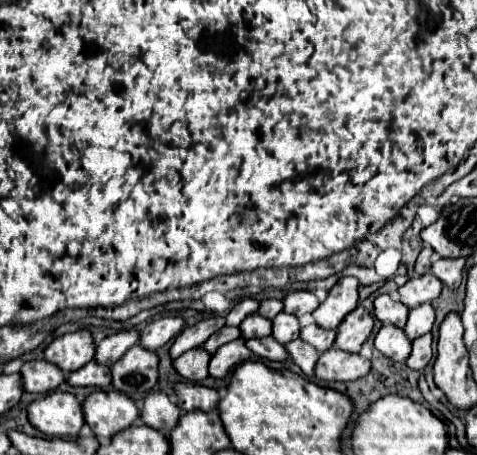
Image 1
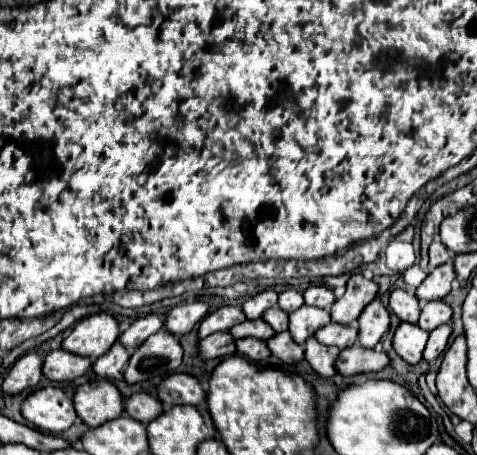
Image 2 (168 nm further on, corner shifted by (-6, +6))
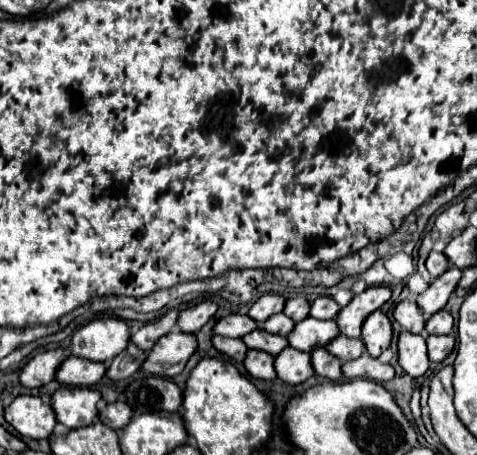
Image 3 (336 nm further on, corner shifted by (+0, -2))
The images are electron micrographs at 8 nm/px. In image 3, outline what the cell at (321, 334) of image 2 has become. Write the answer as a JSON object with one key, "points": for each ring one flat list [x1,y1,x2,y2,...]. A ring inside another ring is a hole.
{"points":[[337,336,331,340,329,346,325,346,325,350,329,350,333,356,337,356,341,362,357,358,363,354,365,344,361,338,345,338,345,336]]}

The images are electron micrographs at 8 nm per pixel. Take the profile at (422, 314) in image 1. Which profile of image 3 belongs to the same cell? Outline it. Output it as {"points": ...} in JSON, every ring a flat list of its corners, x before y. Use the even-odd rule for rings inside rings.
{"points":[[439,310,425,322,427,334,451,334,451,330,453,330,453,318,445,310]]}

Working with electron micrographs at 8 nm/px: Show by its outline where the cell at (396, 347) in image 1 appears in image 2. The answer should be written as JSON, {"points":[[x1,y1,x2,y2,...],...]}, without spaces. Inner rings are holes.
{"points":[[401,322,393,336,395,352,409,364,419,364,423,360,423,348,427,344,427,332,421,330,417,324]]}

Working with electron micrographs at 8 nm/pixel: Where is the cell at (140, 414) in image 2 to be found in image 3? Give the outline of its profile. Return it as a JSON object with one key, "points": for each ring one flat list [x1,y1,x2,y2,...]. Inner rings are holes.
{"points":[[125,402,107,404,107,406,99,412,99,420,101,420,103,424,109,424,113,430,123,430,125,424,129,424,131,418,133,418,133,410,131,410,129,404,125,404]]}

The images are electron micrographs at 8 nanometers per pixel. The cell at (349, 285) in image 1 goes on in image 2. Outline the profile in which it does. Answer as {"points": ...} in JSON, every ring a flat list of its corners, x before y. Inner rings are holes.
{"points":[[353,274,347,282,347,292,335,300,335,306,331,306,331,318,339,324,351,324,359,318,363,308,375,300,377,292,377,282,367,280,361,274]]}

